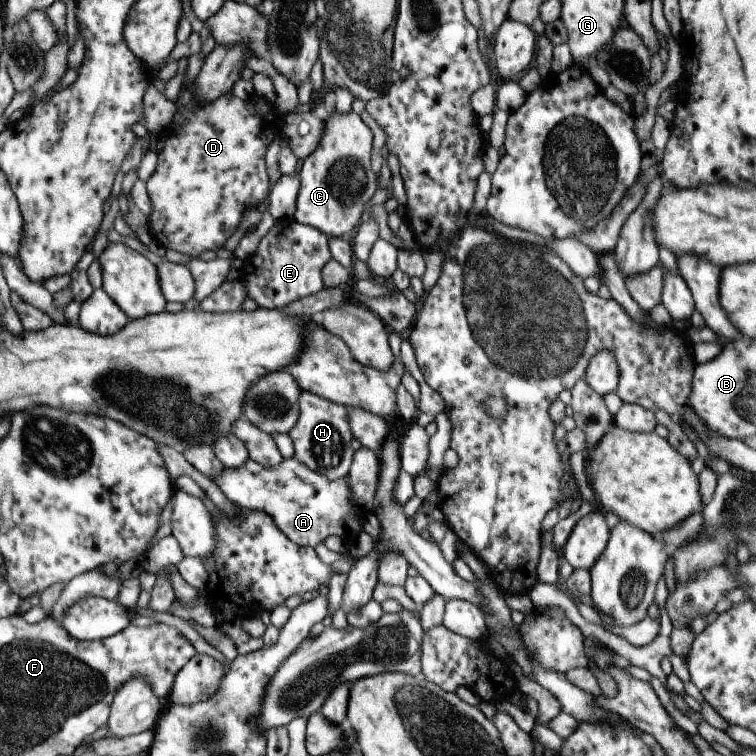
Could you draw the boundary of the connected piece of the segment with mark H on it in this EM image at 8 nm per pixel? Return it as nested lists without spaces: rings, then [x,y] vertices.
[[[302,389],[298,402],[297,422],[288,432],[293,446],[292,458],[305,464],[309,470],[323,474],[327,480],[346,479],[354,454],[350,446],[352,435],[347,421],[347,410]]]

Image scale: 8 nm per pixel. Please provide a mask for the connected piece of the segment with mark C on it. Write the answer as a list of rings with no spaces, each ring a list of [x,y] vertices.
[[[351,111],[331,114],[324,122],[318,146],[301,162],[299,191],[291,219],[319,230],[327,238],[347,237],[376,190],[375,176],[370,168],[373,134]]]

